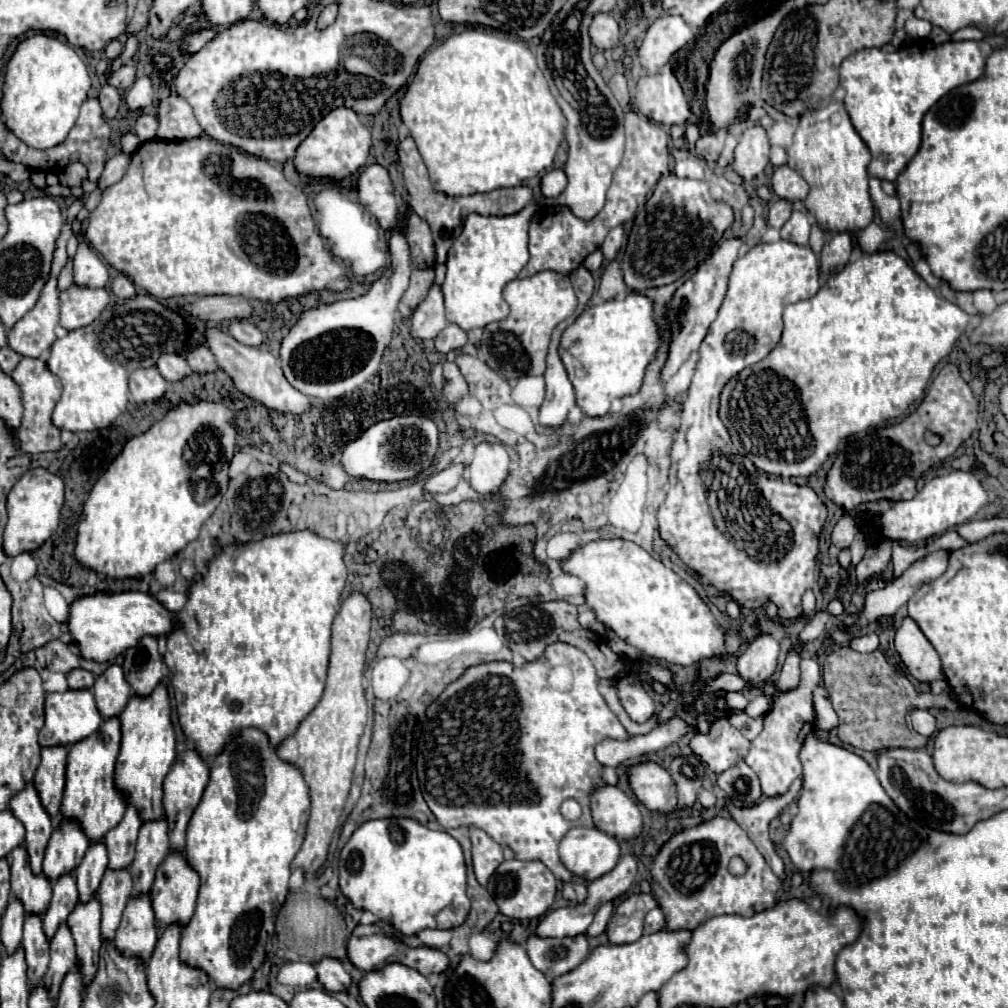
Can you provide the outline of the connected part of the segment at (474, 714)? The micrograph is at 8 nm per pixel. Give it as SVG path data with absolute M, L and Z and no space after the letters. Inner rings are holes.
M552 643L544 649L544 653L534 659L524 663L522 667L516 667L508 661L490 661L490 663L478 663L468 667L462 677L458 677L456 681L452 681L440 695L438 699L426 709L426 719L422 723L422 733L418 737L418 751L420 755L416 755L416 769L420 773L420 789L422 795L430 807L430 811L434 813L436 821L444 827L480 827L484 829L494 841L498 841L502 847L510 847L516 855L516 859L520 861L542 861L554 875L556 879L570 879L572 873L562 865L560 857L558 857L558 843L560 839L572 829L572 827L592 827L592 815L590 815L590 795L598 789L602 789L606 783L602 779L602 763L598 763L596 755L594 755L594 747L602 741L602 739L628 739L628 731L622 727L622 723L618 721L618 717L608 709L604 697L598 691L598 675L596 669L592 665L592 661L586 657L586 653L582 653L580 649L576 649L574 645L568 643ZM566 799L576 799L582 805L582 817L578 821L566 821L560 813L560 805Z

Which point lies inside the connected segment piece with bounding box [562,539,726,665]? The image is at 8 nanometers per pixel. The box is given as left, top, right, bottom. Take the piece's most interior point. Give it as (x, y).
(649, 606)

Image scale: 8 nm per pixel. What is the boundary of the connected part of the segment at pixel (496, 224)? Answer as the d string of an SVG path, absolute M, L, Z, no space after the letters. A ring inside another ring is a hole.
M530 203L514 215L484 217L472 213L464 219L462 233L448 251L446 279L442 283L446 319L450 323L470 331L508 317L510 309L502 297L502 289L508 281L516 279L522 267L528 263L528 223L536 209L538 205Z

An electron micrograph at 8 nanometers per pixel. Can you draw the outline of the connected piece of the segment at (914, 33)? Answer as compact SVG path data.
M916 17L906 23L906 33L912 39L924 39L924 37L928 37L930 29L932 29L932 25L928 21L922 21L922 19L916 19Z

